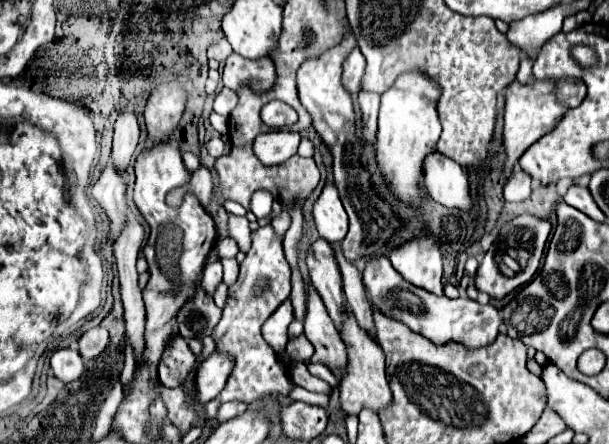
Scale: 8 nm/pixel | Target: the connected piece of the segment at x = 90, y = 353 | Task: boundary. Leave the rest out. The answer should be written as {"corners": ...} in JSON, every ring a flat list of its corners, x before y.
{"corners":[[96,326,96,328,90,328,88,332,82,334,82,338,78,340,80,344,80,354,84,360,92,360,96,356,100,356,106,346,110,342,110,336,108,336,108,330,102,328,102,326]]}

